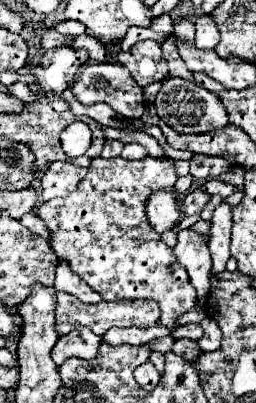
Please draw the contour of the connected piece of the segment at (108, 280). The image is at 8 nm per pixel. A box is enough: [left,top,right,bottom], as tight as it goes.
[37,157,197,325]

